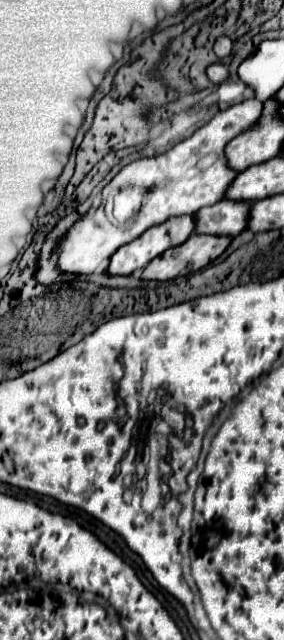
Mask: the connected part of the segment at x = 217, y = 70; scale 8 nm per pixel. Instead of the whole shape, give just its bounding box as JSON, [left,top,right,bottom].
[208,64,228,84]

